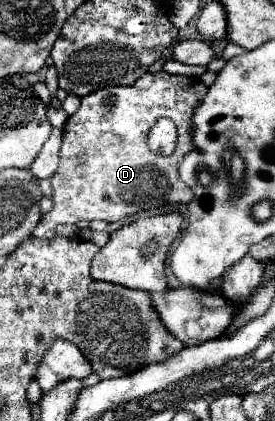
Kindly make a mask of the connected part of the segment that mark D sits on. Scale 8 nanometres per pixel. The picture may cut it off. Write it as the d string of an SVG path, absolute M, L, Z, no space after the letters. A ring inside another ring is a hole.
M166 71L146 73L130 87L102 87L92 95L82 99L80 109L68 117L64 125L64 139L60 149L60 167L56 175L50 179L54 187L54 209L42 215L40 225L32 231L34 237L52 239L56 237L56 227L60 223L78 223L78 221L120 221L128 215L134 215L144 209L154 209L162 205L174 203L190 203L192 189L180 179L178 163L182 157L192 151L192 115L196 105L202 101L206 93L206 85L200 79L184 77L184 75L168 75ZM160 117L170 117L178 127L178 143L172 155L162 157L148 149L146 135L154 121Z

